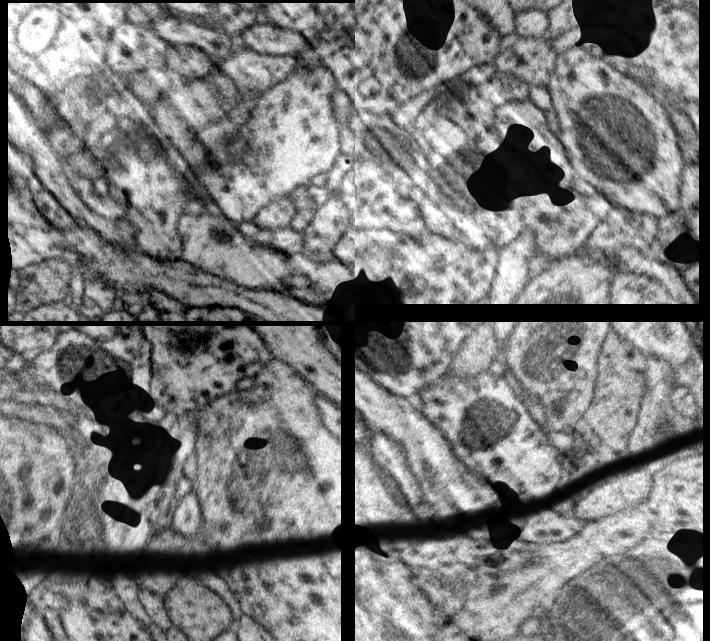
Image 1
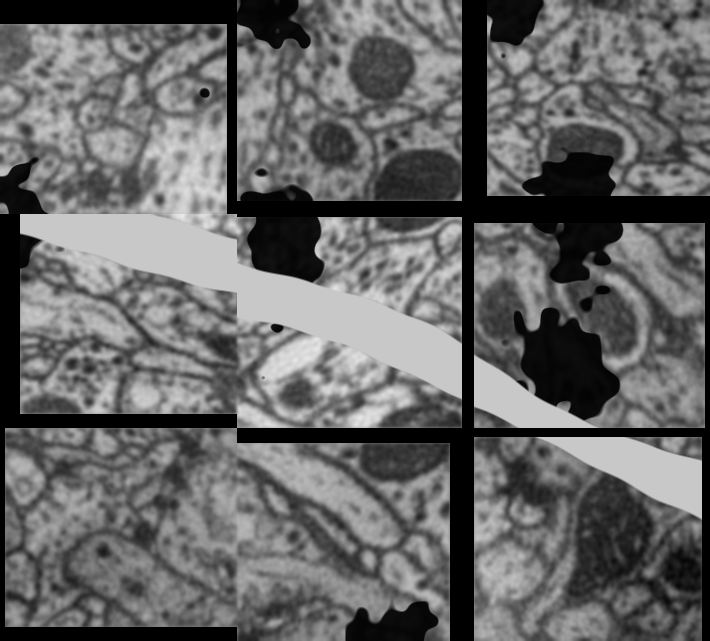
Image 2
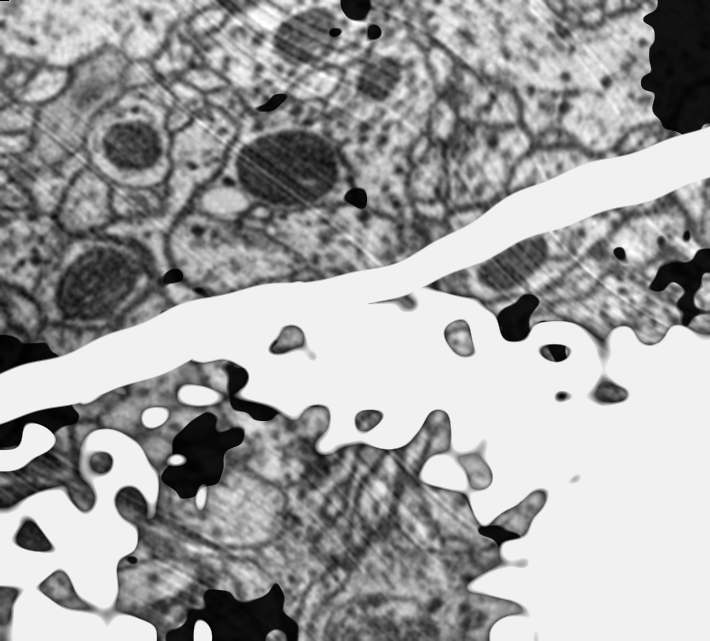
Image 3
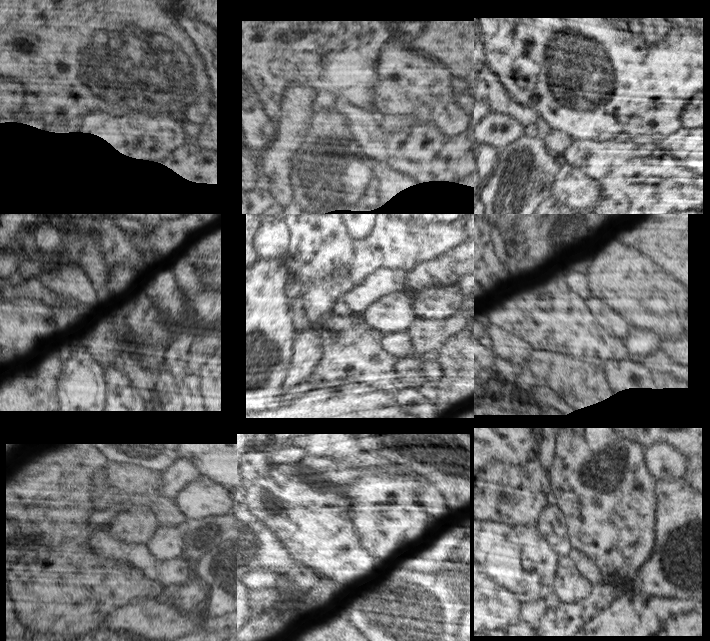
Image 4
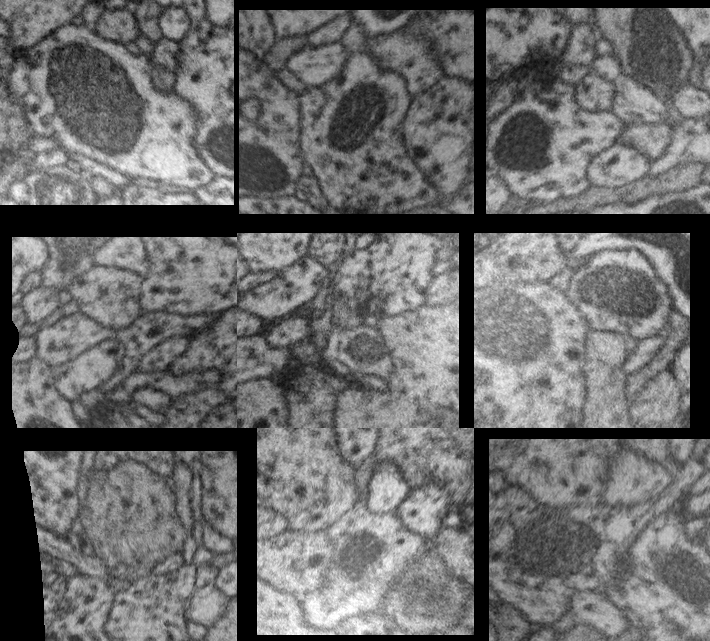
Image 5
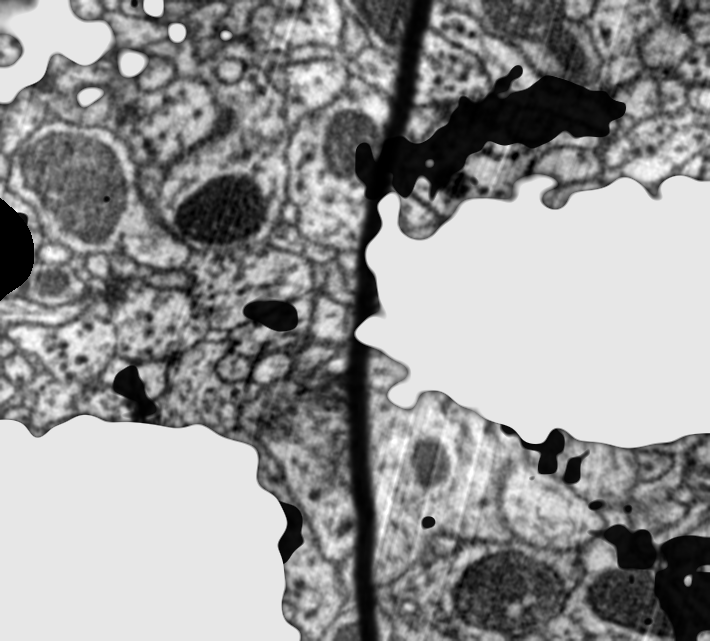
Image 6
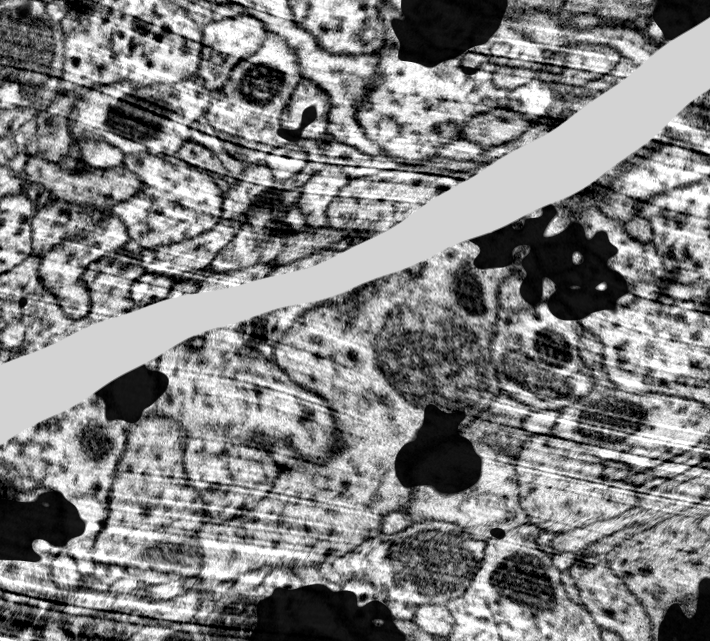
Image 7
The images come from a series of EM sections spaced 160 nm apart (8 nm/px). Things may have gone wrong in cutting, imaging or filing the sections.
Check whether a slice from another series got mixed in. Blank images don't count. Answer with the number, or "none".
none

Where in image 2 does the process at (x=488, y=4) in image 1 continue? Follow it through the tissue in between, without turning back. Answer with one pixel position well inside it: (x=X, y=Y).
(x=427, y=10)

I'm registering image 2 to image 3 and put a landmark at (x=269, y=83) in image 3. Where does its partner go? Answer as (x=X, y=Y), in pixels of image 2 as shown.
(x=425, y=102)

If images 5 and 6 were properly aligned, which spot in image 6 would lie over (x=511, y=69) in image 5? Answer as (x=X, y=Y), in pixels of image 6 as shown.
(x=430, y=111)

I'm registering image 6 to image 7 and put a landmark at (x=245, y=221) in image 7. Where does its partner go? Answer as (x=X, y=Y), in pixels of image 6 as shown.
(x=341, y=285)

